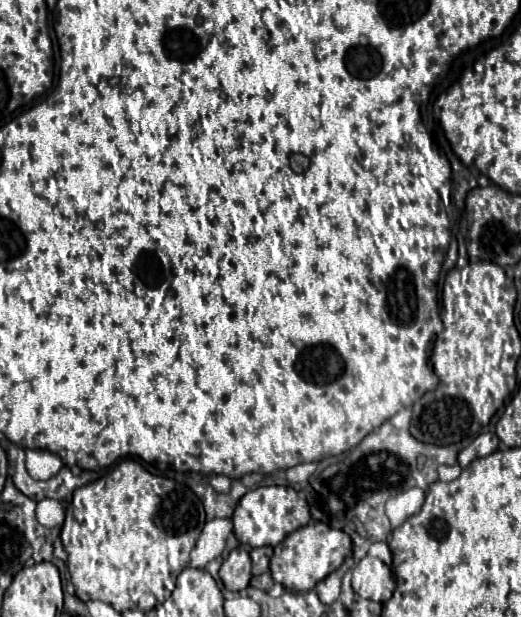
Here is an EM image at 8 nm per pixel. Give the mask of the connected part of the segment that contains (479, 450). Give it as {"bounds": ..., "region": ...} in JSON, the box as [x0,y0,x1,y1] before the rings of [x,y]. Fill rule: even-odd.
{"bounds":[458,432,500,468],"region":[[[488,432],[488,434],[480,434],[470,446],[466,446],[466,448],[458,454],[458,464],[460,464],[462,468],[466,468],[472,460],[496,452],[498,446],[500,446],[500,440],[498,440],[496,434],[494,434],[494,436],[492,436],[490,432]]]}

